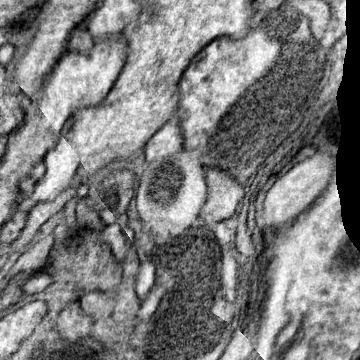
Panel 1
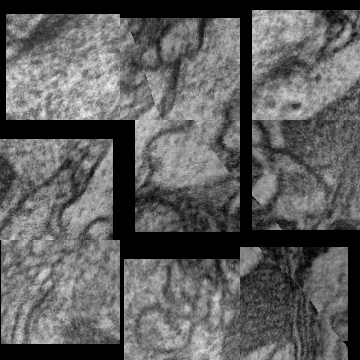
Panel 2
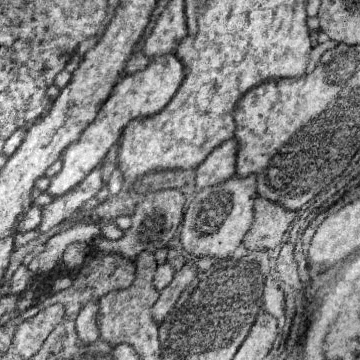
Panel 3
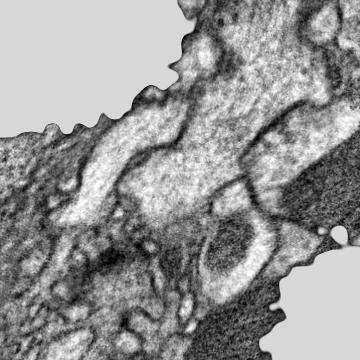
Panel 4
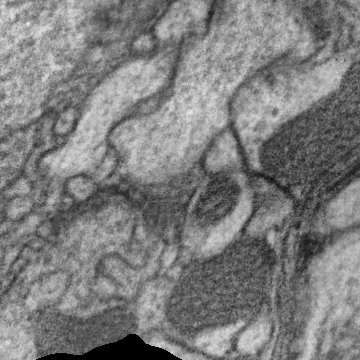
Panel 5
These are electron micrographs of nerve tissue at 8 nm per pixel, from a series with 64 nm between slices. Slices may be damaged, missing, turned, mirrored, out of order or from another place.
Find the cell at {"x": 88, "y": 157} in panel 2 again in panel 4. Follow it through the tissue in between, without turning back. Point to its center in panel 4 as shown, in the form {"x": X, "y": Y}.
{"x": 67, "y": 182}

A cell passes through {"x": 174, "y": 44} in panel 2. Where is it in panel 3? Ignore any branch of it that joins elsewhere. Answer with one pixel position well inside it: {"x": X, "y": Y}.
{"x": 171, "y": 29}

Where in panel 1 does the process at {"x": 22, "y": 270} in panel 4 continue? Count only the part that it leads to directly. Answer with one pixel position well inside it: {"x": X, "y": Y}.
{"x": 10, "y": 230}

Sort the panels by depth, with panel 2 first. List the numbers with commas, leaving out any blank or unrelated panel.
2, 5, 4, 1, 3

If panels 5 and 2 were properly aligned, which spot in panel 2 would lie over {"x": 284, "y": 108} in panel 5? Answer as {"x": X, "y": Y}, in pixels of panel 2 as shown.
{"x": 307, "y": 100}

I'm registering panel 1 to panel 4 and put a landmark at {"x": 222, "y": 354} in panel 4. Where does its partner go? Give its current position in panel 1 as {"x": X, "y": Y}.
{"x": 185, "y": 334}

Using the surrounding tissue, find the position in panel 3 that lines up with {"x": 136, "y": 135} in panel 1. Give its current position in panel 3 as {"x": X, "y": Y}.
{"x": 187, "y": 160}

